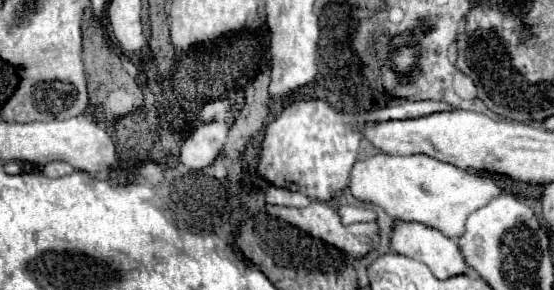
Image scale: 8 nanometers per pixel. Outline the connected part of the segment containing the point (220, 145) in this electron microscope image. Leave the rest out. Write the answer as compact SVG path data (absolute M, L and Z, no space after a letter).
M212 121L196 127L180 149L180 161L188 169L204 169L216 161L216 157L224 151L224 143L228 139L230 125L226 121Z

